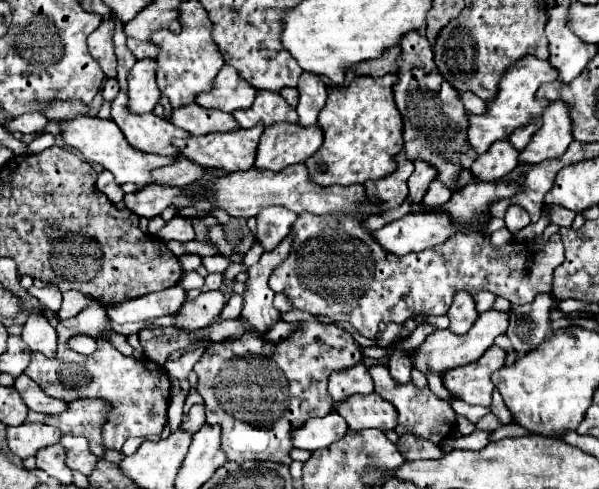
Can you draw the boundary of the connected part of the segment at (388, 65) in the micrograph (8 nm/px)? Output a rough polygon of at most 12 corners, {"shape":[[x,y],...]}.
{"shape":[[400,47],[388,49],[376,61],[356,63],[354,75],[398,73]]}

